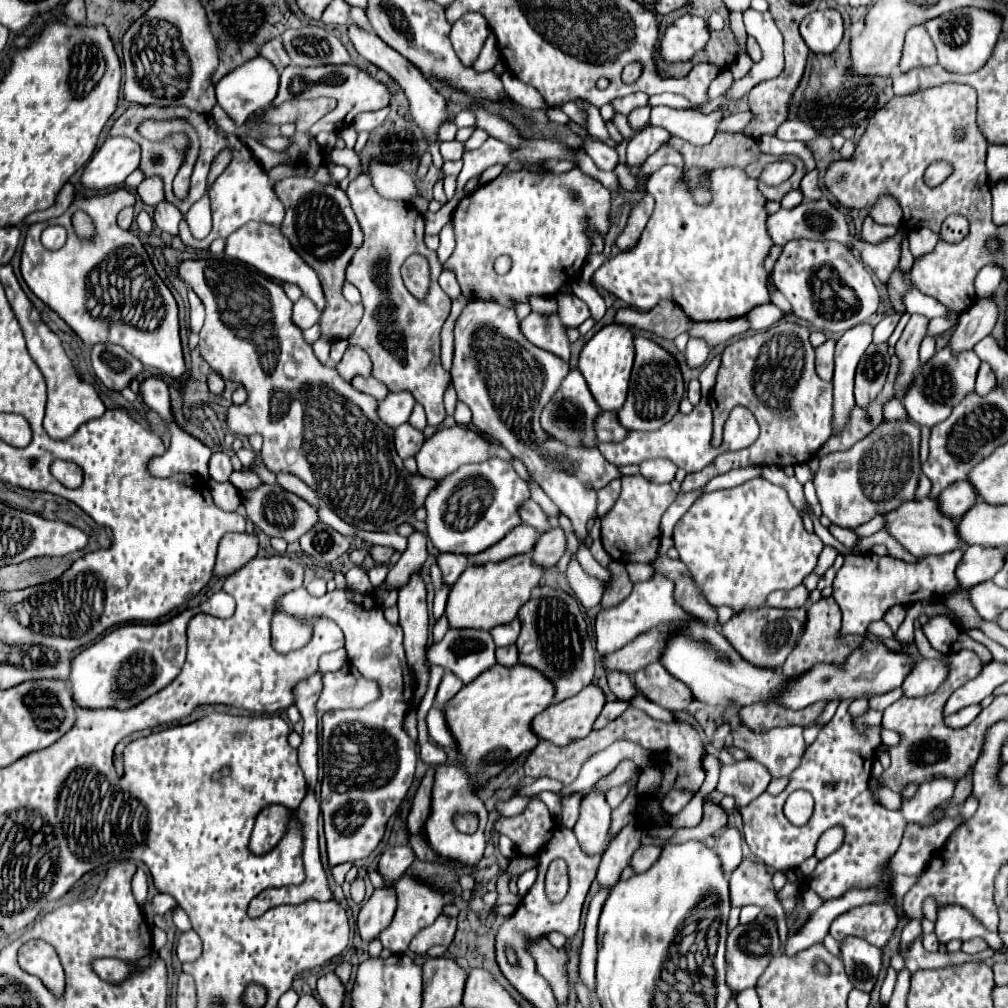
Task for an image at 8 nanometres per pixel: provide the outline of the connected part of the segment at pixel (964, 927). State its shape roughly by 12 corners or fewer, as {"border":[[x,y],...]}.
{"border":[[957,905],[937,911],[939,945],[951,939],[983,937],[995,953],[1005,951],[997,933],[987,931]]}

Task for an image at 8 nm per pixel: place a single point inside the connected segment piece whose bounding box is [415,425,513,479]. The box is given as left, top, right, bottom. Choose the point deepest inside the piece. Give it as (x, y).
(445, 451)

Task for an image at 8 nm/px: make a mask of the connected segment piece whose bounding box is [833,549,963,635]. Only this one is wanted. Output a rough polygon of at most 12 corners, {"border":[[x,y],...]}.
{"border":[[961,549],[919,563],[845,555],[833,581],[843,635],[893,605],[957,589]]}

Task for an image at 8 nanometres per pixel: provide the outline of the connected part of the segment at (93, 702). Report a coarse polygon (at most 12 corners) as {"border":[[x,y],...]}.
{"border":[[219,591],[157,625],[123,625],[71,661],[73,701],[131,709],[181,671],[187,623],[229,619]]}

